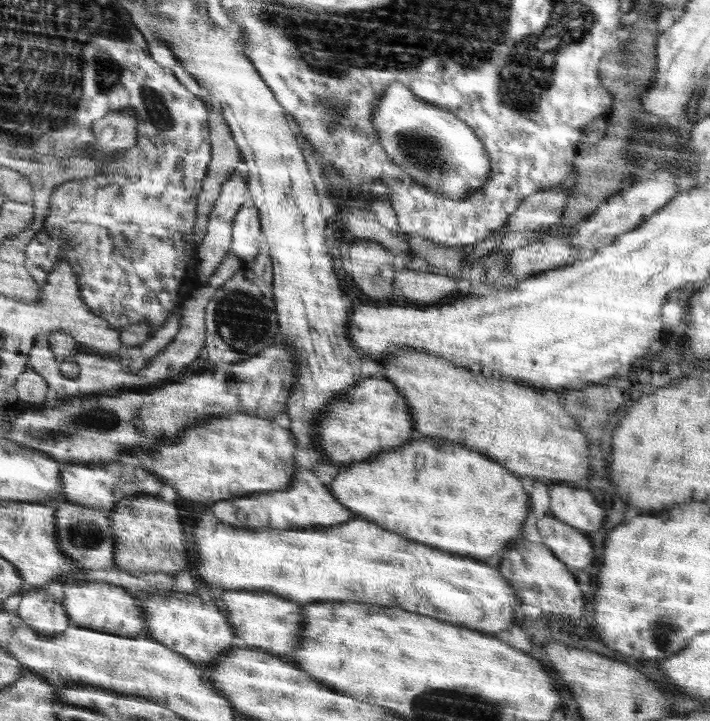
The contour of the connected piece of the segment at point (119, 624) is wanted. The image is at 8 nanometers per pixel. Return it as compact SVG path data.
M97 581L68 582L63 585L63 591L61 605L68 612L71 624L130 637L135 637L144 630L145 620L141 616L140 595L134 596L132 591L126 590L125 587Z

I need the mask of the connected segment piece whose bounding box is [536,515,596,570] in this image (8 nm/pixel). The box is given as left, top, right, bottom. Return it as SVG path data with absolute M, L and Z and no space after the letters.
M547 515L538 518L536 526L537 532L541 534L542 544L549 546L566 566L578 570L594 567L594 548L584 532L580 534L577 528Z

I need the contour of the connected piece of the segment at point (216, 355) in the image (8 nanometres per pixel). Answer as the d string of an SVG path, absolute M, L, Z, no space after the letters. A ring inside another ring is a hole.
M260 250L260 254L252 262L241 262L242 268L226 281L214 297L208 301L205 308L206 327L206 356L207 362L213 366L226 366L248 360L260 354L265 348L274 343L279 336L279 325L275 314L275 301L273 298L273 263L268 252Z

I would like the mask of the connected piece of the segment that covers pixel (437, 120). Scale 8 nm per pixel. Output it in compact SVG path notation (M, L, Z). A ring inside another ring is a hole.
M395 82L388 86L373 110L373 127L377 131L385 153L392 158L400 170L407 172L415 182L450 200L465 200L477 188L483 188L489 180L491 164L483 142L473 128L461 118L442 107L420 100L404 83Z

